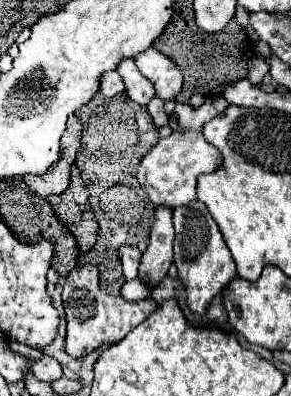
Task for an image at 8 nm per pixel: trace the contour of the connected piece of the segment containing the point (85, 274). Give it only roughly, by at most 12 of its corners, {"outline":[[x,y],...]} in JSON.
{"outline":[[82,266],[64,284],[66,352],[122,340],[154,310],[98,288]]}

